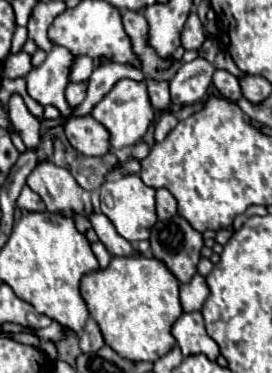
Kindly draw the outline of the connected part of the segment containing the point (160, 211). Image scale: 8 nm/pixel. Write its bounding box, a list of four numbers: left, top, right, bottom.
[157,188,177,220]

